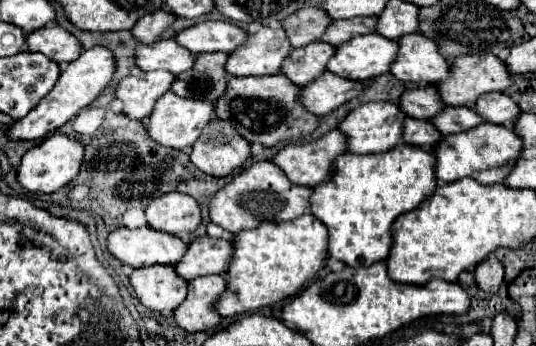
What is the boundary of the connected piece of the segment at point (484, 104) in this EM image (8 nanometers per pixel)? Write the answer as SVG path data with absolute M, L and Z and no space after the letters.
M490 92L478 98L476 102L476 112L494 124L504 124L504 126L514 126L516 118L520 116L520 108L516 102L504 94L504 92Z

